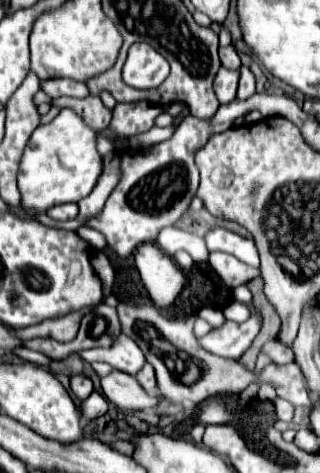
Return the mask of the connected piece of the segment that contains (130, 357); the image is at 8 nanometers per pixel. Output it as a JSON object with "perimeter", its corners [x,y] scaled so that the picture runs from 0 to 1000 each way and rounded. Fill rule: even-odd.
{"perimeter":[[[378,708],[353,725],[347,738],[266,738],[266,742],[247,742],[247,751],[253,751],[253,759],[266,759],[278,767],[328,763],[353,780],[391,784],[403,793],[422,793],[459,767],[434,729],[422,729],[422,721],[409,721],[409,712],[397,712],[397,708]]]}

